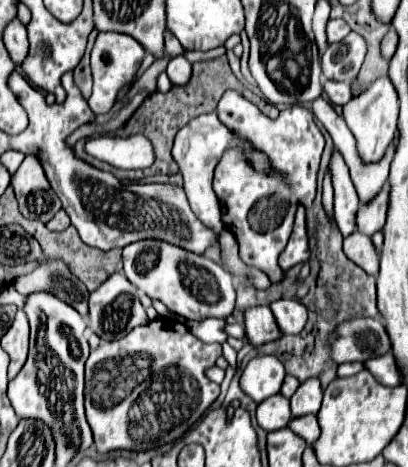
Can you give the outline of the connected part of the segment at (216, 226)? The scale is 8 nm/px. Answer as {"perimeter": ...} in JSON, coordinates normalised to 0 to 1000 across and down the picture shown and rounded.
{"perimeter":[[[495,244],[485,253],[475,253],[466,266],[456,266],[451,274],[441,274],[431,287],[431,300],[426,300],[426,317],[422,317],[422,334],[441,360],[441,373],[451,377],[451,411],[461,415],[471,454],[490,467],[490,475],[500,475],[500,484],[525,493],[529,510],[544,501],[549,480],[539,467],[539,428],[529,424],[529,411],[520,407],[520,373],[525,373],[525,360],[529,360],[534,343],[544,338],[549,321],[559,321],[559,317],[583,317],[608,338],[608,351],[627,368],[672,373],[672,360],[662,355],[657,334],[642,321],[627,321],[623,313],[598,313],[598,296],[588,296],[588,287],[559,278],[544,261],[534,261],[529,244]]]}

